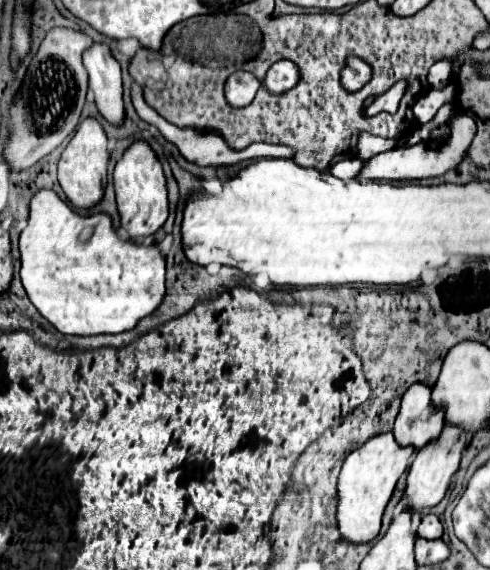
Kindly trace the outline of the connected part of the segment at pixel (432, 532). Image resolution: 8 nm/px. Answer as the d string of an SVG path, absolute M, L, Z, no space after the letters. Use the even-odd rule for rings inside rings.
M427 514L427 516L423 516L417 534L419 534L419 538L427 538L427 540L441 538L443 536L443 524L435 514Z

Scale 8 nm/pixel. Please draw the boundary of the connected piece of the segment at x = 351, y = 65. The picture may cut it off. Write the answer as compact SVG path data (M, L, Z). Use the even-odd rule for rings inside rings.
M355 56L347 60L347 68L341 72L341 84L349 92L363 88L363 84L367 84L369 78L371 78L371 68L361 58L355 58Z

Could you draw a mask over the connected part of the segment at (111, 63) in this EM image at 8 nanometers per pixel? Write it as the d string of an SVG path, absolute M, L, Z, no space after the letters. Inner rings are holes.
M93 42L85 54L83 64L89 74L89 88L95 94L97 108L113 124L123 120L123 90L121 90L121 66L113 56L109 44Z

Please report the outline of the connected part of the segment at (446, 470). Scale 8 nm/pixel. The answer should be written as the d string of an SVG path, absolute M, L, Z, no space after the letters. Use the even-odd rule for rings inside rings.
M443 426L441 434L437 436L437 442L417 450L409 476L407 476L405 506L409 506L413 512L419 512L421 508L433 508L435 504L439 504L449 488L453 474L459 468L461 454L465 448L467 448L467 434L461 434L461 430L457 430L457 426Z

